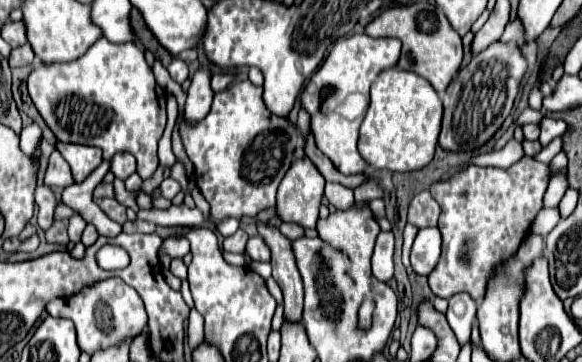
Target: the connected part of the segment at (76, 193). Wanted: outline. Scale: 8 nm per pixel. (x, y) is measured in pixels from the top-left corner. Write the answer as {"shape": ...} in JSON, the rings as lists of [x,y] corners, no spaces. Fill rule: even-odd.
{"shape":[[[102,162],[82,184],[72,184],[72,186],[64,188],[62,202],[66,206],[74,208],[78,214],[82,214],[86,222],[94,224],[98,228],[98,234],[102,234],[102,236],[116,236],[118,232],[122,232],[122,226],[118,222],[114,222],[112,218],[108,218],[92,202],[92,192],[98,186],[98,182],[102,182],[102,178],[108,172],[108,168],[110,168],[110,164],[108,162]]]}

